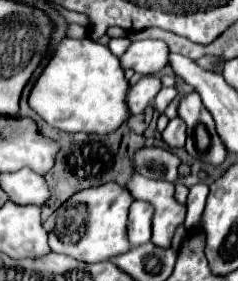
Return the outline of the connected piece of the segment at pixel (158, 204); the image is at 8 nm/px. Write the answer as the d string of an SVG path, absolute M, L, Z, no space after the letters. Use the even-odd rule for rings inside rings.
M133 173L133 177L127 181L125 187L133 195L133 199L147 201L149 205L153 205L151 243L161 249L167 249L171 245L171 237L175 229L183 223L183 217L185 217L185 205L177 203L177 199L173 197L175 185L165 181L145 179Z

